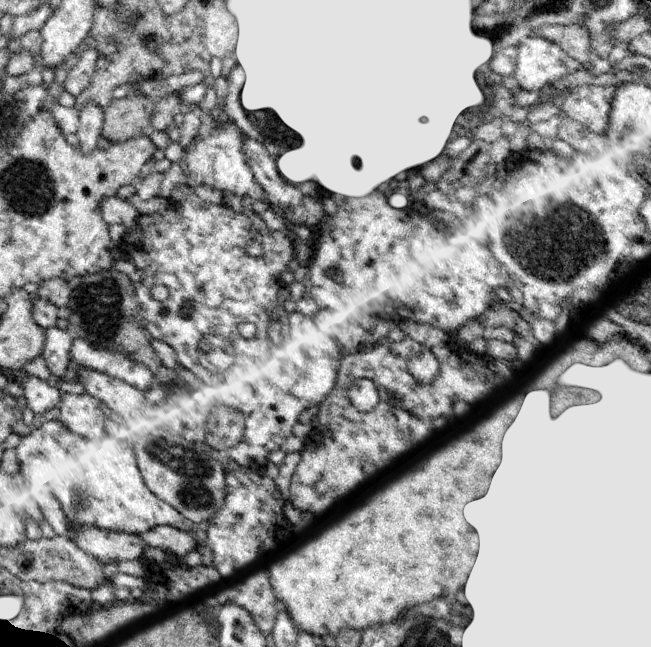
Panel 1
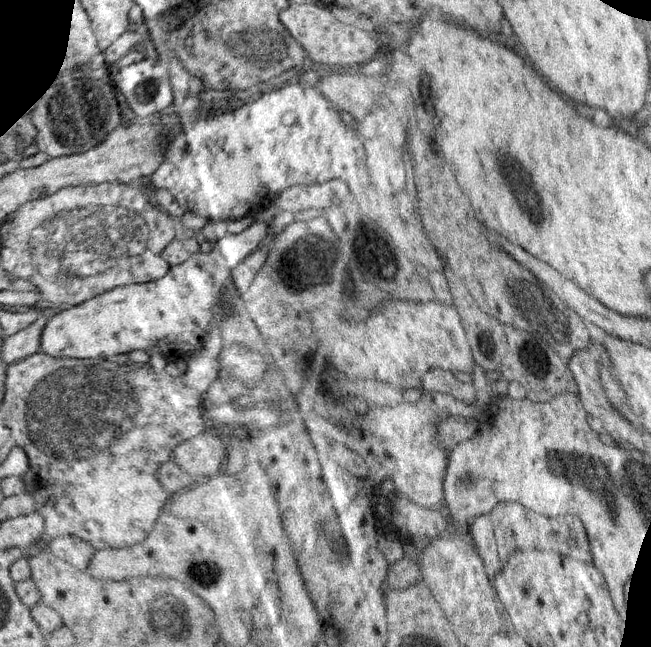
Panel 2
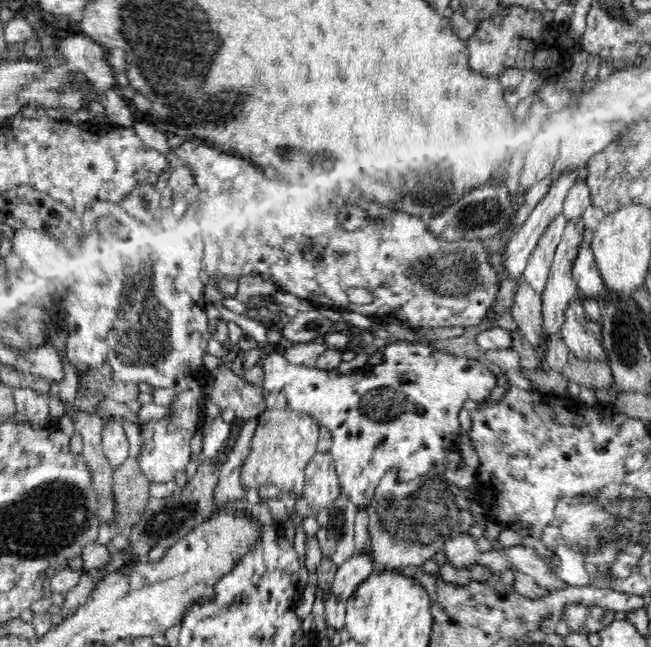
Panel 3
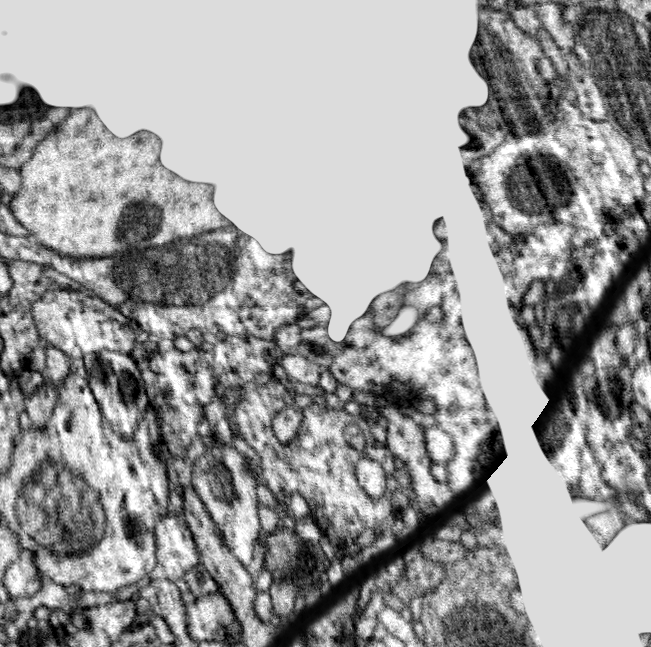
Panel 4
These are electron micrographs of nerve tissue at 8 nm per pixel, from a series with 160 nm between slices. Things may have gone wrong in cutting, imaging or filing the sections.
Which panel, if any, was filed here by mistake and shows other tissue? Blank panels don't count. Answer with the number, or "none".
2

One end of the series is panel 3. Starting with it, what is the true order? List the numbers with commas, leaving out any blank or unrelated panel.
3, 4, 1

